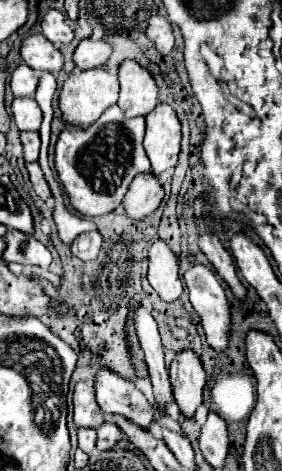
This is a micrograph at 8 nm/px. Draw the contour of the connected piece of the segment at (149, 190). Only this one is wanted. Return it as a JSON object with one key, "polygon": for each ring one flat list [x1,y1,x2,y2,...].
{"polygon":[[140,173,128,187,122,205,130,219,142,219,158,209,162,197,164,189,160,181,152,173]]}

